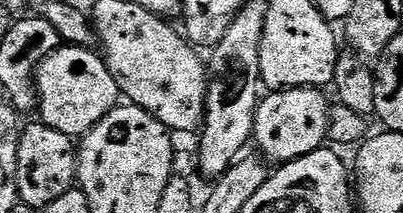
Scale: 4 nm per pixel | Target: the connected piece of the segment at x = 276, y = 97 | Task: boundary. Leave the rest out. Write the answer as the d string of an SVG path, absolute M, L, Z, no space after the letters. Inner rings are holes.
M312 86L275 90L259 101L254 117L253 145L267 163L285 164L323 149L330 130L331 99L325 98L321 89ZM267 97L267 98L266 98ZM274 162L274 163L273 163Z

